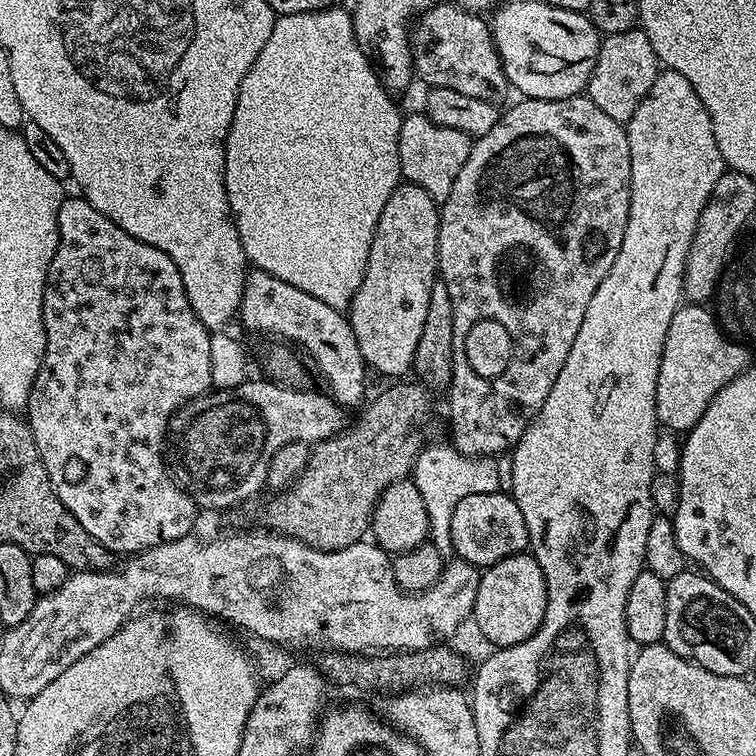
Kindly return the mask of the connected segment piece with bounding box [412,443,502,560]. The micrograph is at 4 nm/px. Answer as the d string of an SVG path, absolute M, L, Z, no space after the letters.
M444 443L423 447L413 464L412 481L426 505L429 541L445 560L451 559L453 539L450 533L451 519L458 502L470 494L488 494L501 489L500 470L493 457L462 455L460 451Z

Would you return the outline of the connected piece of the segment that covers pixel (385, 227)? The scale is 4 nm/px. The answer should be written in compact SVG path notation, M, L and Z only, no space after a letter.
M401 182L394 194L390 194L386 206L382 206L382 218L378 218L378 226L374 230L364 277L356 293L350 297L352 309L346 312L348 321L352 323L354 338L358 338L358 350L362 350L362 358L371 371L373 368L384 376L400 378L412 367L414 350L418 350L418 338L422 338L422 325L426 322L426 309L430 307L430 290L434 290L438 282L439 225L438 202L430 198L422 186Z

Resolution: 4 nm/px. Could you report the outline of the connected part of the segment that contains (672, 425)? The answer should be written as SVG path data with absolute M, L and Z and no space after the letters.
M685 303L676 309L674 318L670 318L670 330L666 330L666 346L662 350L662 366L658 370L658 394L656 395L656 418L672 432L687 434L692 427L706 414L706 406L726 387L731 380L749 367L748 352L743 343L729 338L720 327L715 315L707 312L707 307Z

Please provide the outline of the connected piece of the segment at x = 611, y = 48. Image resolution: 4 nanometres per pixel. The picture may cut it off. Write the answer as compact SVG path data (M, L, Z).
M639 27L631 28L628 32L619 32L613 36L604 36L600 42L600 53L596 59L596 65L592 71L592 77L588 80L586 95L598 106L598 110L603 110L608 117L614 118L614 122L627 125L630 118L634 118L634 110L646 98L650 86L654 86L654 78L662 70L662 65L656 59L654 46L650 46L650 38Z

